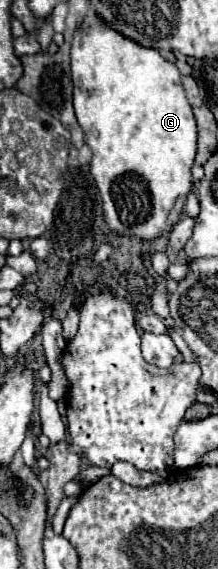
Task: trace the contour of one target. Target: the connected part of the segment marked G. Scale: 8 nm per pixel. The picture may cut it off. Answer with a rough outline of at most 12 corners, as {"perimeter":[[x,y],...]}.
{"perimeter":[[95,18],[73,106],[105,220],[155,240],[193,188],[181,74]]}

